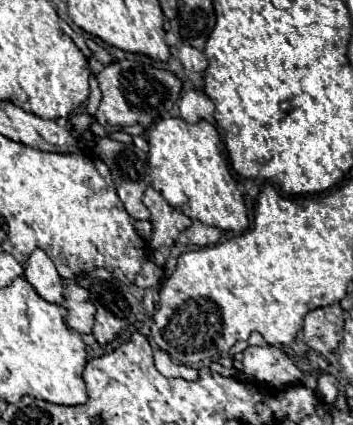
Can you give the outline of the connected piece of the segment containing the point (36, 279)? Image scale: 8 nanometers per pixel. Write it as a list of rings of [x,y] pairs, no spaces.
[[[35,249],[31,253],[29,261],[25,263],[25,279],[37,289],[37,293],[45,301],[57,303],[57,305],[63,301],[61,277],[59,277],[53,261],[49,261],[45,251]]]

